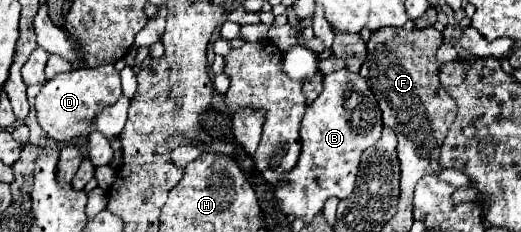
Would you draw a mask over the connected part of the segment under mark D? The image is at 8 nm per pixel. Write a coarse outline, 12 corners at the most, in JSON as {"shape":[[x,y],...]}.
{"shape":[[113,63],[49,79],[35,97],[43,131],[85,139],[121,97]]}

